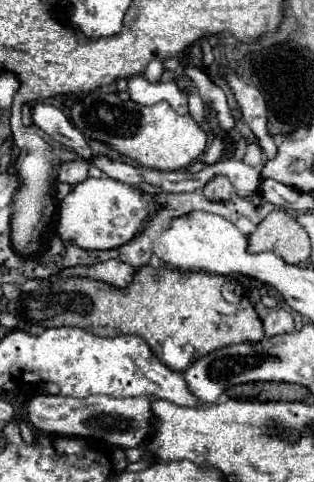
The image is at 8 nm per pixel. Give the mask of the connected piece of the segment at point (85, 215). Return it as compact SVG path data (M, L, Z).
M87 178L85 182L77 184L69 196L61 200L57 234L63 238L63 242L81 246L85 250L119 248L139 232L147 214L157 208L159 206L153 200L141 202L141 192L131 190L129 184L123 184L113 178Z

